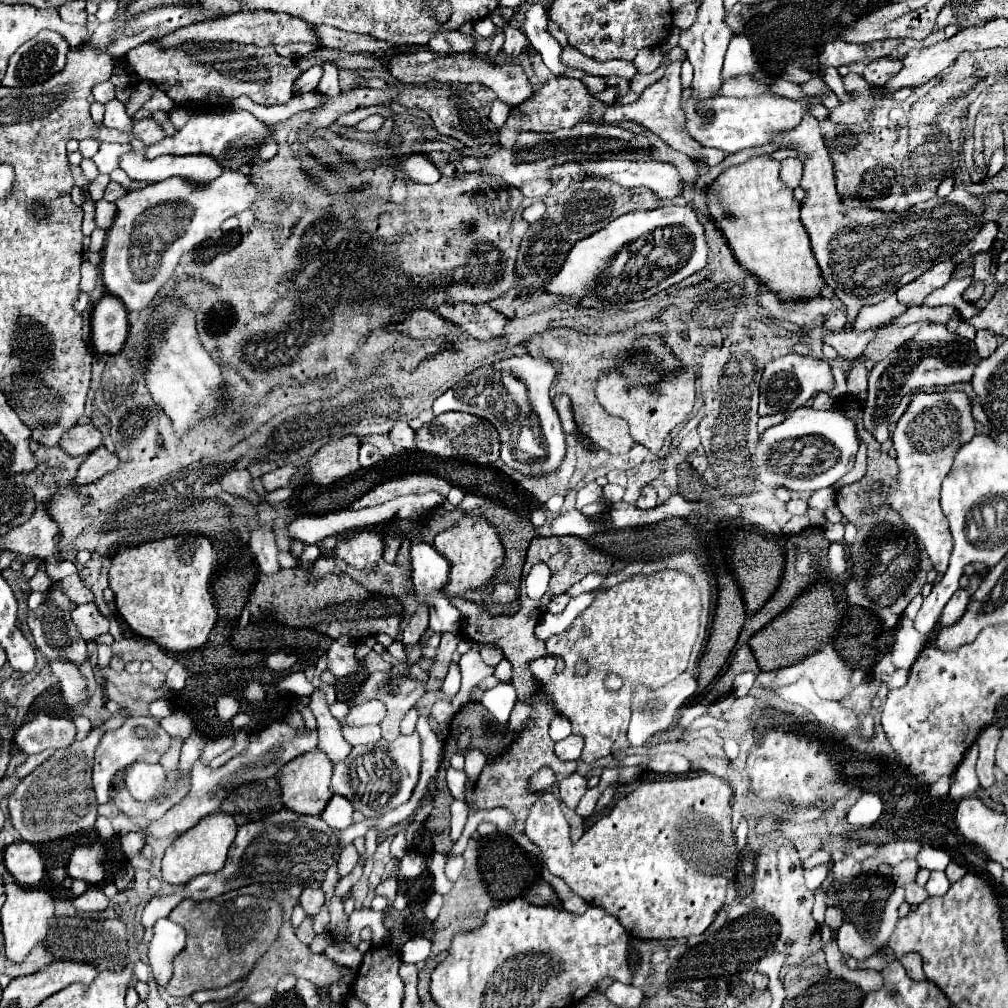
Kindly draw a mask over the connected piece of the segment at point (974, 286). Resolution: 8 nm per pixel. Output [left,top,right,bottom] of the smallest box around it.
[963,280,985,304]

